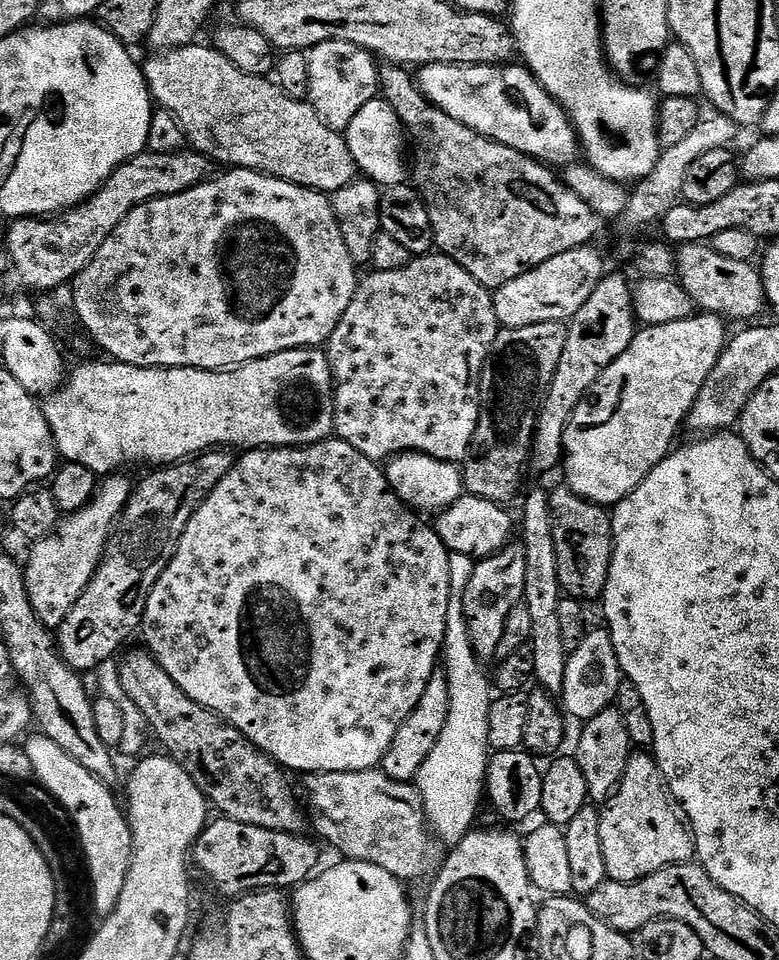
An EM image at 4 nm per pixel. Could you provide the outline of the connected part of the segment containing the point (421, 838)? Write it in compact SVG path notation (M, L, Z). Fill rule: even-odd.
M369 770L367 772L318 772L307 777L308 780L308 800L306 796L306 808L310 813L310 824L316 827L316 832L328 844L333 844L341 853L341 857L350 860L361 860L370 862L374 866L382 866L390 875L395 876L401 882L409 882L415 876L420 876L424 872L424 867L428 864L428 836L430 840L430 828L424 818L424 809L420 802L417 789L411 783L391 780L383 770Z

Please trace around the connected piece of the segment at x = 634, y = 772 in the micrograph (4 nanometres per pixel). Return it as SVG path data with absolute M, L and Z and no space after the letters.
M647 751L644 752L625 759L619 783L607 797L603 805L605 808L599 809L605 877L627 884L646 878L671 864L689 863L694 856L689 829L674 811L673 801L656 769L655 759Z

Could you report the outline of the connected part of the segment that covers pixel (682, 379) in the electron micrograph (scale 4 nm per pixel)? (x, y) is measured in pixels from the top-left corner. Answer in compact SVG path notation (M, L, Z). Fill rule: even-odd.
M693 314L687 316L685 320L678 322L666 322L665 324L650 324L641 327L630 346L617 360L609 366L607 372L601 375L599 381L592 385L582 406L573 411L571 420L564 425L564 445L562 455L562 473L564 472L563 483L576 496L581 496L583 500L588 500L592 504L601 506L615 506L620 501L625 500L630 493L635 490L640 483L650 474L650 470L665 456L668 455L672 445L672 438L676 434L676 426L687 417L690 409L696 402L696 396L705 387L707 378L712 373L712 367L715 366L720 352L726 343L726 333L724 334L725 321L719 315L711 314Z

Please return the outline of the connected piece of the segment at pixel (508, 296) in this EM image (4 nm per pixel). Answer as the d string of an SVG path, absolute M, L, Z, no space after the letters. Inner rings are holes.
M585 246L566 250L566 254L558 254L546 262L539 264L528 272L522 273L518 278L506 282L500 288L492 292L492 309L496 315L496 323L501 329L525 328L535 324L555 324L567 321L586 302L586 298L596 289L604 272L604 260L596 246Z

